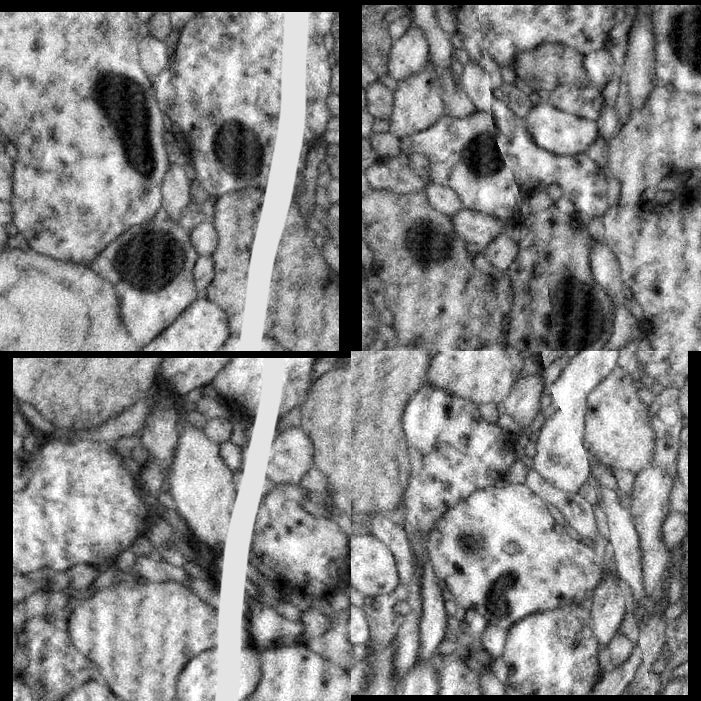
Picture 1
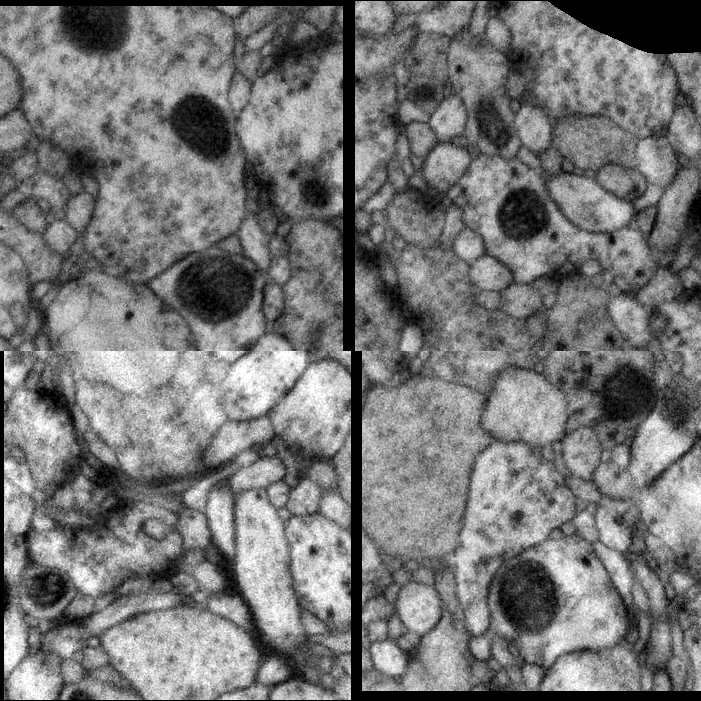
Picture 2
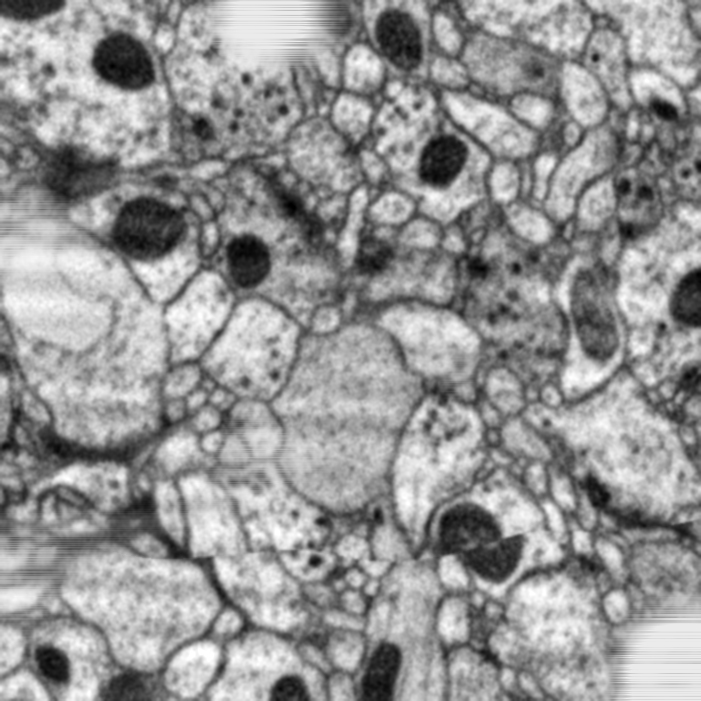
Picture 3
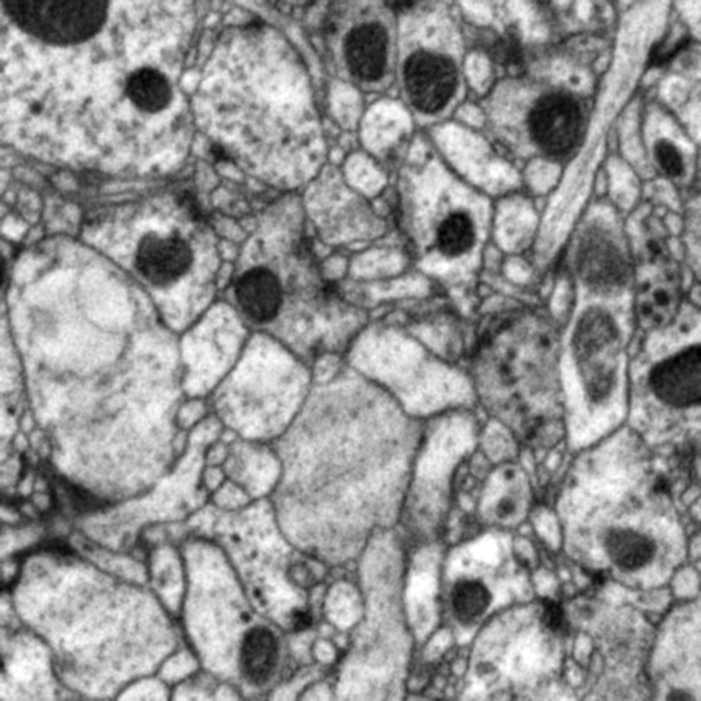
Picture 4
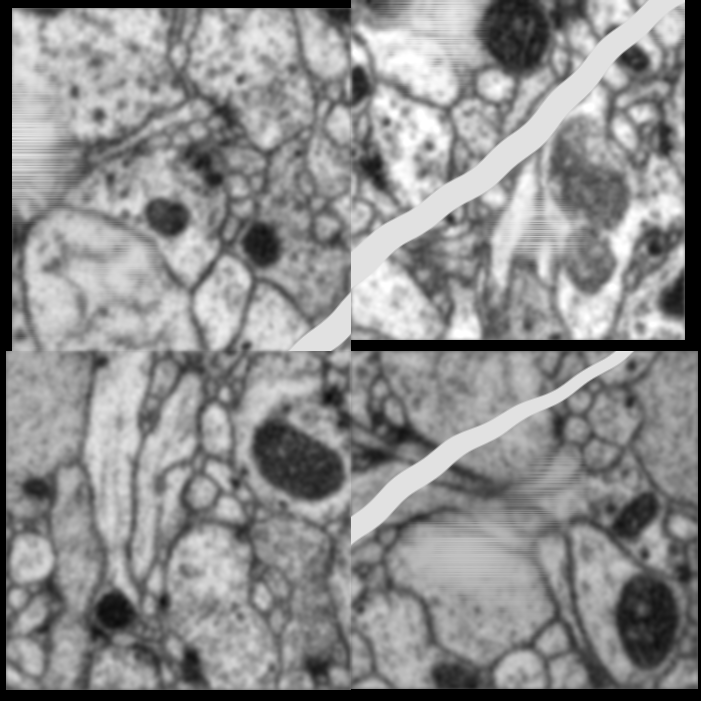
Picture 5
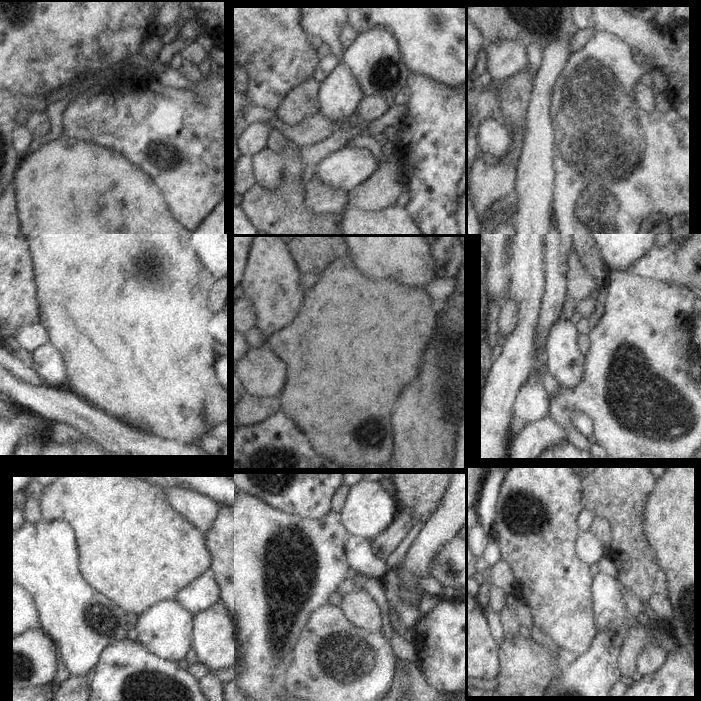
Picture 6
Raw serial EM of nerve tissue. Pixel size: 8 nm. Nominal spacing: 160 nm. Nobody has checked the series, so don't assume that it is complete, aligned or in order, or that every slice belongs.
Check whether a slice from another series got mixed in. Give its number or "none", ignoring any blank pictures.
none

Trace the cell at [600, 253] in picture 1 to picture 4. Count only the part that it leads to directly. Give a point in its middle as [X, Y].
[516, 268]

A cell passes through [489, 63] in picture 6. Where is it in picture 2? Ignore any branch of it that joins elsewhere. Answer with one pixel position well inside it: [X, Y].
[629, 185]

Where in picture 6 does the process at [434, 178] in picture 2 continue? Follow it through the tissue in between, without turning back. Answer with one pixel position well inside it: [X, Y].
[339, 96]

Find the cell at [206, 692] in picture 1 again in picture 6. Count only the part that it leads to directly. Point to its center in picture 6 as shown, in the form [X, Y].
[165, 629]

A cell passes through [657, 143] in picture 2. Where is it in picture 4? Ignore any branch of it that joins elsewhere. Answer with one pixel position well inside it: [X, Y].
[623, 185]

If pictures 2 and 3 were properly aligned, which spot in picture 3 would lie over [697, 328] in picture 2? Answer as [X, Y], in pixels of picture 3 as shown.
[622, 251]

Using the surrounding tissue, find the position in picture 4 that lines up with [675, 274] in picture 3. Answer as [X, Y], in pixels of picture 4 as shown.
[684, 348]

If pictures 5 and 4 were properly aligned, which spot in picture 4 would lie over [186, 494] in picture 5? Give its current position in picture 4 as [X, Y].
[505, 558]

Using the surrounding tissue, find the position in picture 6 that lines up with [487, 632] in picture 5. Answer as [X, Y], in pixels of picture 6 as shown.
[143, 581]

